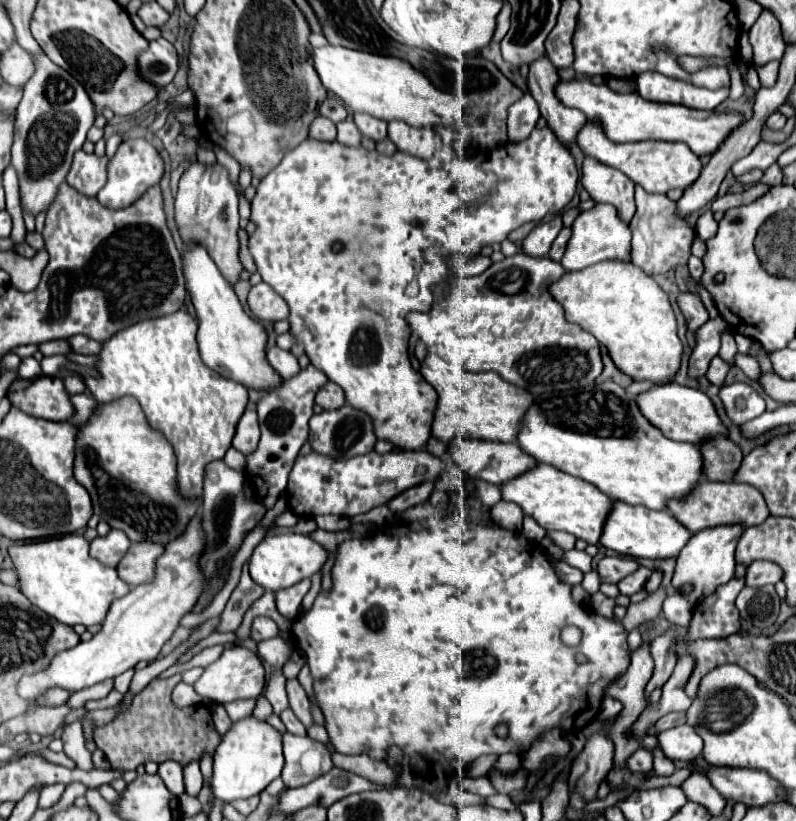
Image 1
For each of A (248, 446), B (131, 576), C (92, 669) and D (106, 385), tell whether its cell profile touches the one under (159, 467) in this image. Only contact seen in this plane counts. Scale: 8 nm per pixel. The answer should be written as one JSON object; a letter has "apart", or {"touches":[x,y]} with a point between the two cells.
{"A":"apart","B":{"touches":[149,542]},"C":{"touches":[182,532]},"D":{"touches":[162,435]}}

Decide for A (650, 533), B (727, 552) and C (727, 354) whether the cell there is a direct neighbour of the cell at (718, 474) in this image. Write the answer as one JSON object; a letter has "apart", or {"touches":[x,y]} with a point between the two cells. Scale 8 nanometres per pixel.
{"A":"apart","B":"apart","C":"apart"}

